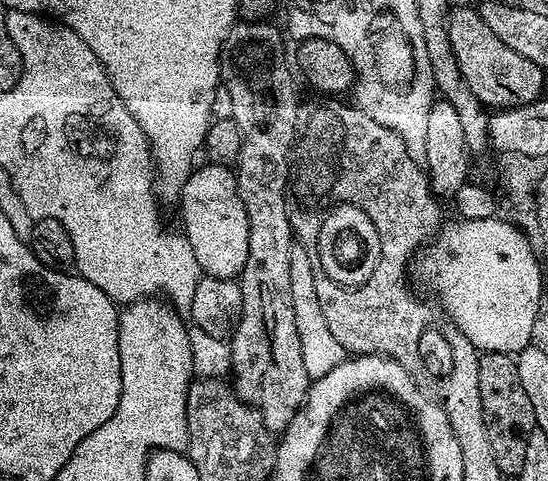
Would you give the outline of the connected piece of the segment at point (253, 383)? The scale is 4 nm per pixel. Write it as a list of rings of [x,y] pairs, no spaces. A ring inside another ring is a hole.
[[[270,21],[265,23],[235,22],[222,42],[220,83],[228,89],[228,94],[232,97],[231,119],[240,129],[242,138],[236,174],[240,201],[244,201],[244,209],[248,213],[248,261],[244,261],[244,269],[240,276],[242,317],[238,320],[238,327],[229,340],[232,386],[244,402],[260,413],[269,431],[281,433],[302,408],[302,402],[306,400],[312,381],[304,369],[304,356],[300,353],[300,333],[296,333],[296,313],[292,309],[290,250],[295,247],[296,240],[293,229],[290,228],[286,195],[283,189],[286,152],[290,146],[294,111],[299,105],[300,96],[294,88],[295,76],[288,62],[288,51],[286,55],[286,47],[282,44],[282,35],[272,24],[273,22]]]

